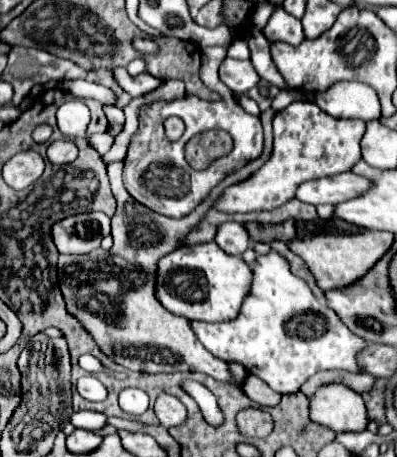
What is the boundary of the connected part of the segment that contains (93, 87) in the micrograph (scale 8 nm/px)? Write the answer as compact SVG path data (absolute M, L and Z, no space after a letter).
M69 80L69 82L63 82L63 90L71 92L73 96L77 98L95 98L103 104L109 104L109 106L117 106L117 96L113 90L101 86L101 84L95 84L95 82L87 82L87 80Z

